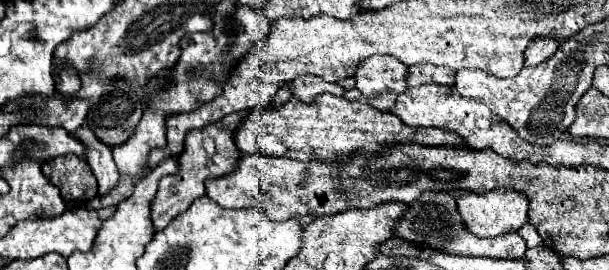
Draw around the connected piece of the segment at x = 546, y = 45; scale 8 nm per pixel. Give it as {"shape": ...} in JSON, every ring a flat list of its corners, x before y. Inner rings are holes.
{"shape":[[536,38,532,44,530,44,530,48,524,52,524,58,526,58,526,66,538,66,540,62,544,62,544,60,548,60,552,54,554,54,554,50,562,44,564,40,556,40,556,38]]}

